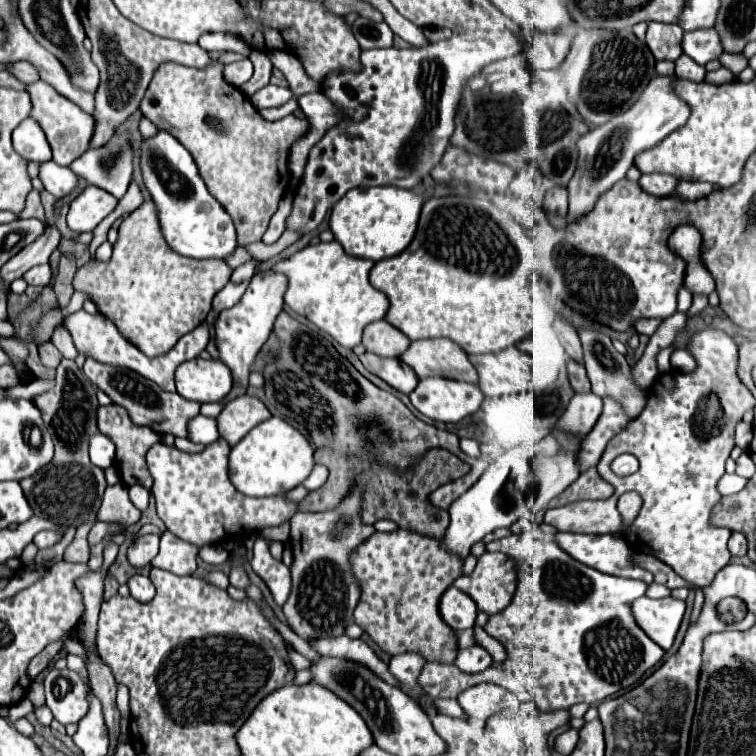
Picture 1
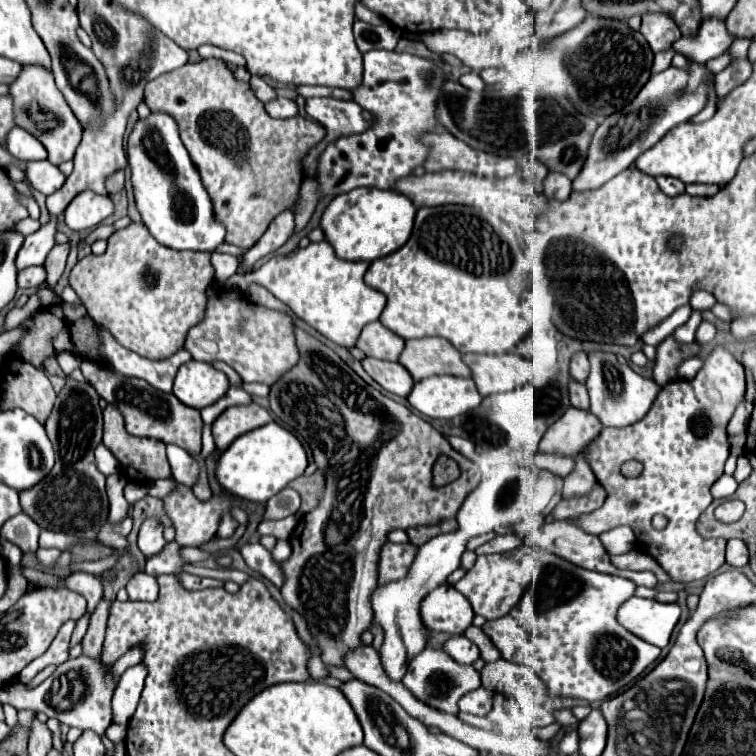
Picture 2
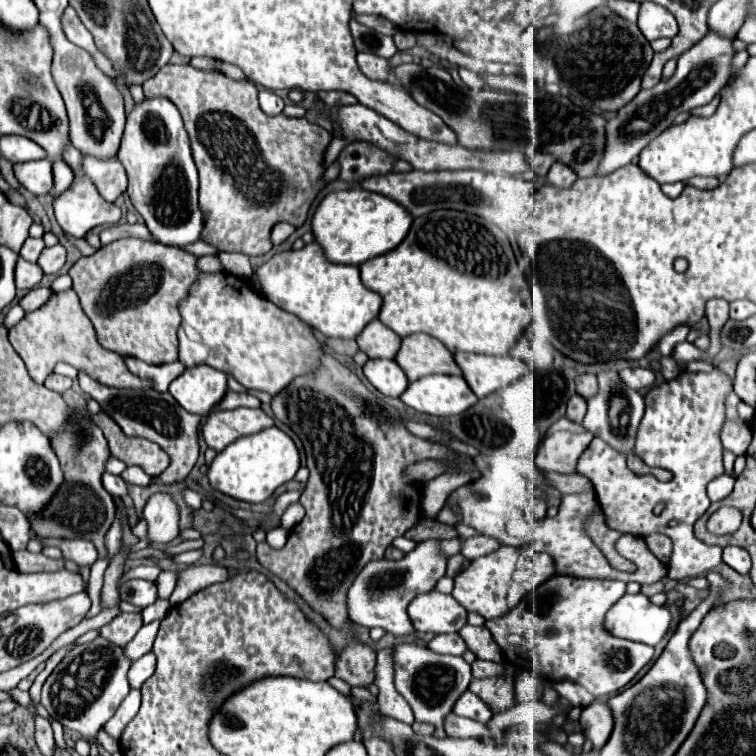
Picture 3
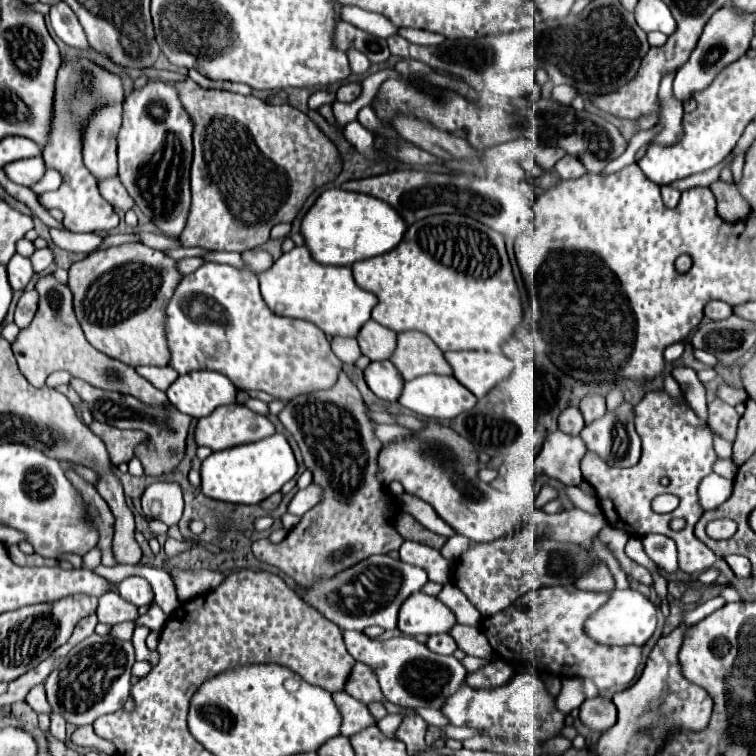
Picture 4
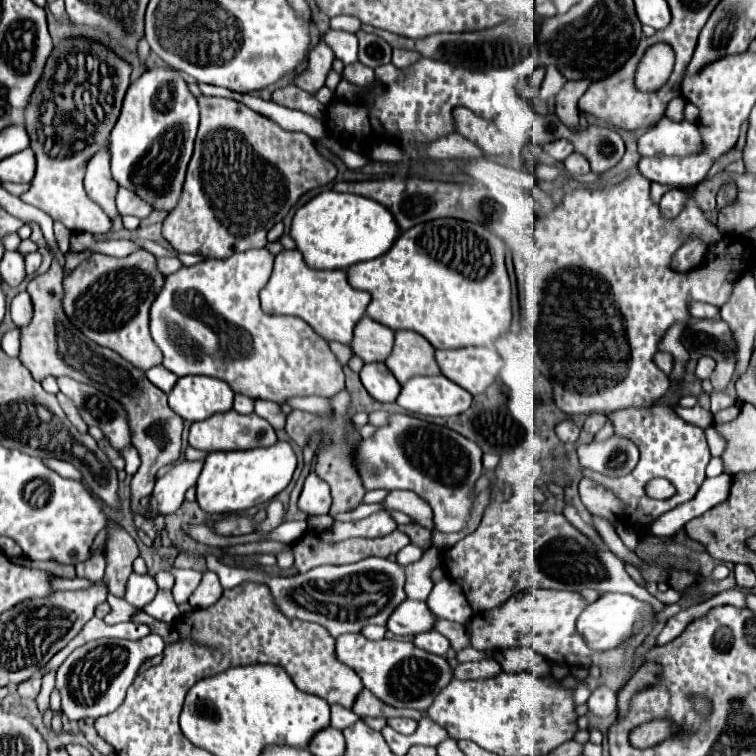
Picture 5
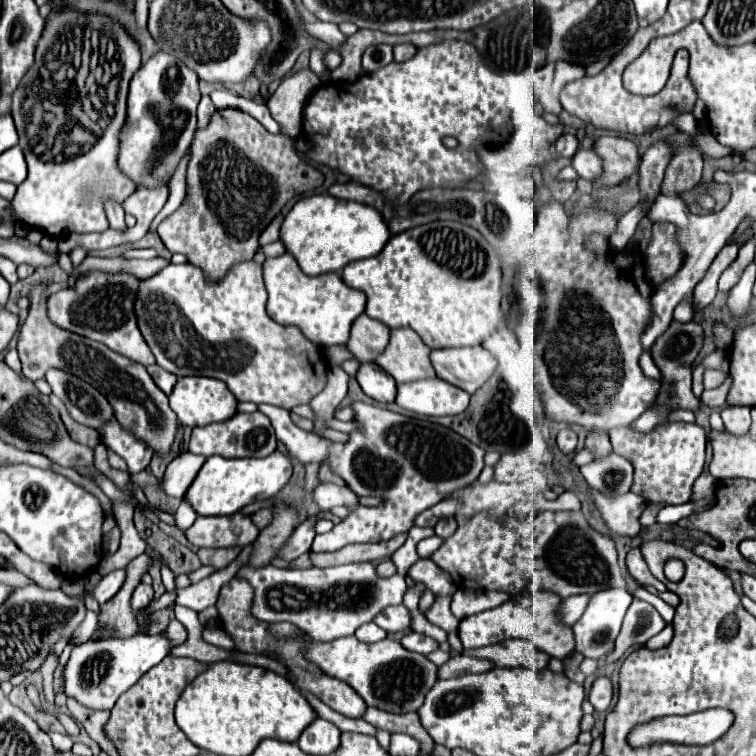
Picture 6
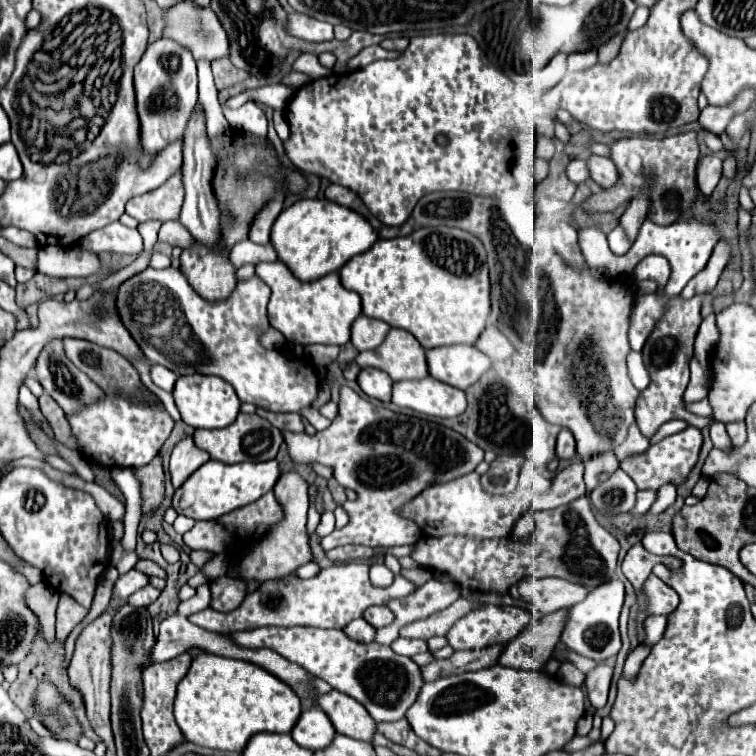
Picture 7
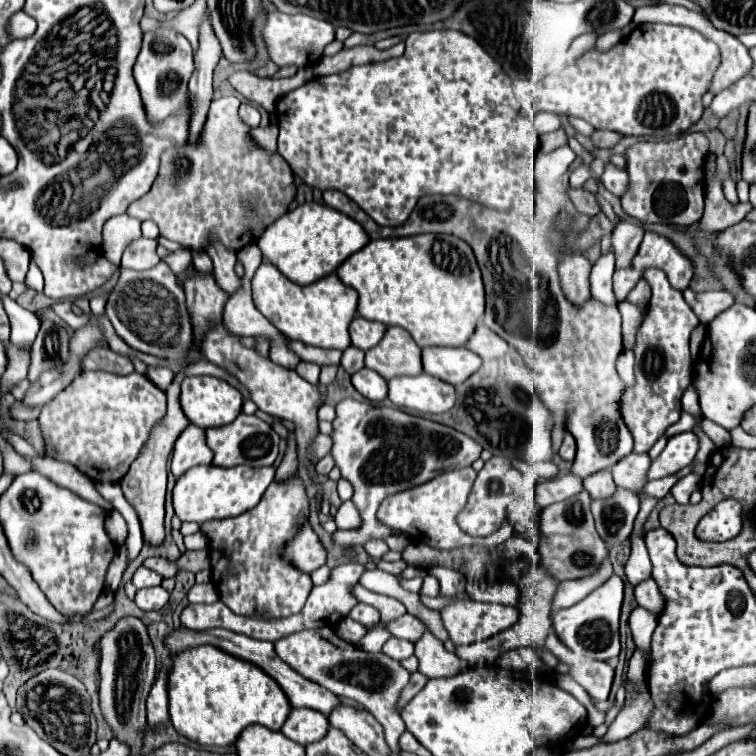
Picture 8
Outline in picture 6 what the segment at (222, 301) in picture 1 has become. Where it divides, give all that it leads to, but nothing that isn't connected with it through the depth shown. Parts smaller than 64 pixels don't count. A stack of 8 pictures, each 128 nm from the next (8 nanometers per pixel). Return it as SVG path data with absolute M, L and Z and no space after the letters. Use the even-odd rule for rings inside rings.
M290 254L266 258L266 262L262 264L262 272L268 290L268 314L272 320L284 326L300 328L300 332L320 348L348 342L350 326L366 306L364 292L346 286L340 274L306 276Z

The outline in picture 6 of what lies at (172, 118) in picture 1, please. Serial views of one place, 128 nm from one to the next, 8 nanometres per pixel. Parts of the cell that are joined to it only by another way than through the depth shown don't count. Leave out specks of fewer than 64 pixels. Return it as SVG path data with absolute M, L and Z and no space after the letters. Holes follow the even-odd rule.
M224 108L214 112L208 128L196 132L186 182L186 200L158 226L158 234L170 252L184 254L188 262L204 272L208 282L220 282L232 264L250 260L256 254L258 236L284 208L284 204L298 194L318 188L324 182L324 176L296 154L292 138L284 134L270 134L252 116L240 110Z

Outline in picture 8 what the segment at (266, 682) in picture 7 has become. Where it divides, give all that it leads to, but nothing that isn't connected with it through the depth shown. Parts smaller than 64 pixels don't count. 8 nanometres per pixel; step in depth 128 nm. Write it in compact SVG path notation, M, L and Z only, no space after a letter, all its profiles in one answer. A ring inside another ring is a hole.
M210 644L188 648L172 656L168 698L170 722L176 732L202 746L230 746L250 724L280 730L292 710L276 680L256 668L256 664L236 660Z

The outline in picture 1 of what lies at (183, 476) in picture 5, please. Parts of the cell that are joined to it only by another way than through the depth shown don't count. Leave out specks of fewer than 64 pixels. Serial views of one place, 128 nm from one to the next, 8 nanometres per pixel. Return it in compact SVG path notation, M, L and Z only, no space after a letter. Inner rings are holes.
M144 534L134 540L134 544L128 548L128 560L134 568L142 568L152 562L152 558L158 554L158 542L160 536L156 534Z

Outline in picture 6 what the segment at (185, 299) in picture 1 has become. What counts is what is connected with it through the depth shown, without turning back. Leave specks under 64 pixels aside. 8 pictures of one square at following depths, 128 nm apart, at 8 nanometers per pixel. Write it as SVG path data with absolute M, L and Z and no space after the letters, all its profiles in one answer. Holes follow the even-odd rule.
M90 272L86 276L80 276L74 288L64 288L46 300L48 318L52 320L52 324L56 324L62 330L102 342L110 350L142 366L150 366L156 360L138 330L134 308L132 308L136 298L136 288L138 288L138 278L134 276L128 274L110 276L102 272Z

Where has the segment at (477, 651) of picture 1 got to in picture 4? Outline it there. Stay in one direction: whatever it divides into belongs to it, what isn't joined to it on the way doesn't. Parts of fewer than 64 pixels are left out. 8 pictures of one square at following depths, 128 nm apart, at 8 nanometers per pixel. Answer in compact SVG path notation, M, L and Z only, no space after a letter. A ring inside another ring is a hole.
M434 634L428 638L426 646L436 654L452 654L456 650L456 642L450 634Z

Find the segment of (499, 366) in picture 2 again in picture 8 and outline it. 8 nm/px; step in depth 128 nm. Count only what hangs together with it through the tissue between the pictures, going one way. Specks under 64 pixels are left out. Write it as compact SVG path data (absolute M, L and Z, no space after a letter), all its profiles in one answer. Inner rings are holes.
M430 346L430 348L421 348L421 350L424 372L452 386L468 380L482 364L480 356L476 356L468 348Z

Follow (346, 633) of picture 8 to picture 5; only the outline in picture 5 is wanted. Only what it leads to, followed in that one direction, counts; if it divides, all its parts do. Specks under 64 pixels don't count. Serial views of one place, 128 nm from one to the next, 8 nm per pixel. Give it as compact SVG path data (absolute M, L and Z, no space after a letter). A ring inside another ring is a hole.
M370 624L370 626L364 626L360 634L366 636L368 640L382 640L384 634L386 634L386 626L374 626L374 624Z

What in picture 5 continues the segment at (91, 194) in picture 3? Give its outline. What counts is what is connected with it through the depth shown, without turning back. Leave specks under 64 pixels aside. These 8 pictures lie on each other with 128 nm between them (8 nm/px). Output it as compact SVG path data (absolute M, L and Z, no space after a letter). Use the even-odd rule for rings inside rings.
M66 38L58 46L54 46L50 58L46 60L44 74L40 78L40 84L36 84L36 92L32 92L32 100L26 108L26 132L30 136L30 148L36 154L36 174L30 182L28 192L20 196L22 202L32 204L46 212L54 222L62 222L72 232L90 232L90 234L106 234L112 228L112 220L104 214L104 210L86 196L84 190L84 172L86 164L92 154L100 152L100 148L106 148L110 142L110 130L114 128L120 106L126 94L126 88L130 84L130 72L132 66L118 58L114 52L106 52L106 58L112 66L112 72L116 76L114 84L114 102L106 118L100 122L94 114L94 108L84 106L84 92L88 88L88 72L84 68L84 62L80 60L84 52L90 52L90 42Z

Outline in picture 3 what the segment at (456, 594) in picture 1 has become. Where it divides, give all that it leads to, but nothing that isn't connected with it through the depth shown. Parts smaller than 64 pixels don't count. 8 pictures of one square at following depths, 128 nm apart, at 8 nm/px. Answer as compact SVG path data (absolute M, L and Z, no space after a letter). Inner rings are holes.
M436 590L416 596L416 600L408 604L408 616L416 632L448 634L458 632L466 624L466 610L454 600L454 596Z

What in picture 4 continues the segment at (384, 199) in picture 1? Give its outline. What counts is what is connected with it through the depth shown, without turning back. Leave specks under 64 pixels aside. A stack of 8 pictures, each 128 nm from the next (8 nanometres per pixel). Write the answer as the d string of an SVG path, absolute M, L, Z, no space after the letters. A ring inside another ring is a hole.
M328 188L304 214L300 232L304 236L306 248L316 262L330 266L352 266L358 260L374 258L396 248L406 232L406 222L392 206L374 196Z

